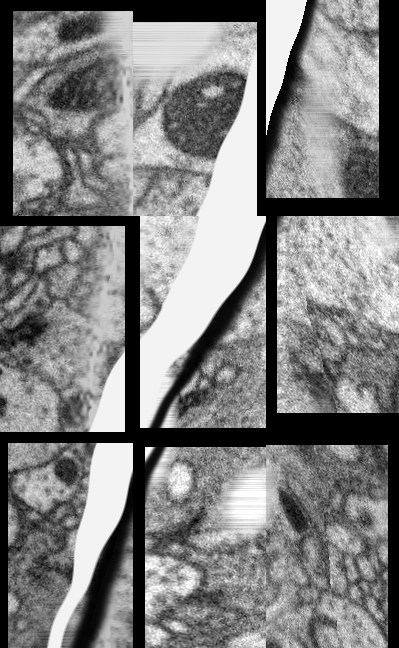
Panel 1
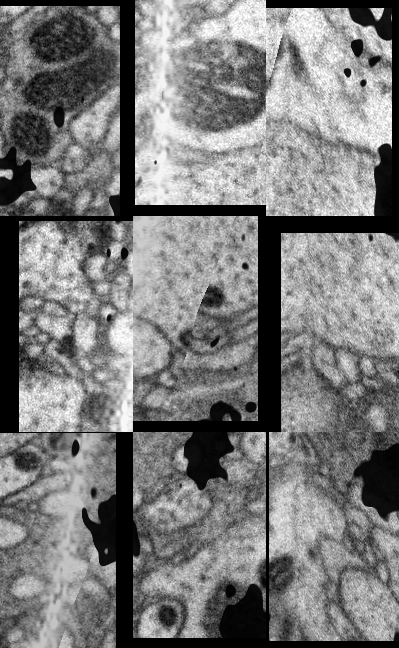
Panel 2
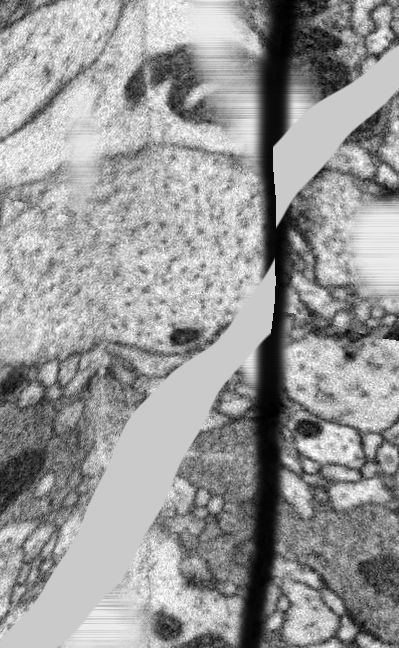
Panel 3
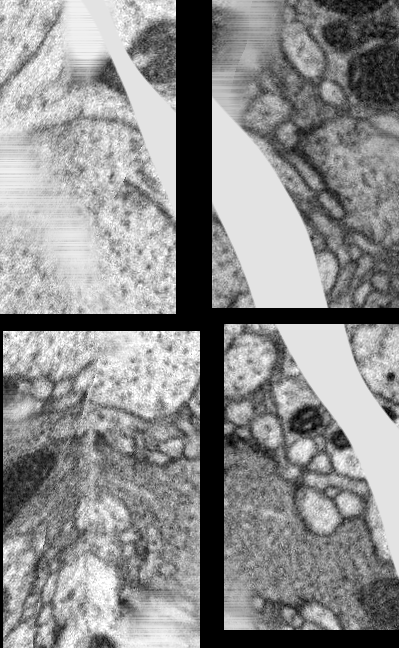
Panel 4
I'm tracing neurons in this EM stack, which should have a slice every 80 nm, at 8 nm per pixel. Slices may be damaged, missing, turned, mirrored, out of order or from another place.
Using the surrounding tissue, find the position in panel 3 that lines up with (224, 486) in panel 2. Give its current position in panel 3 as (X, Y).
(213, 543)

